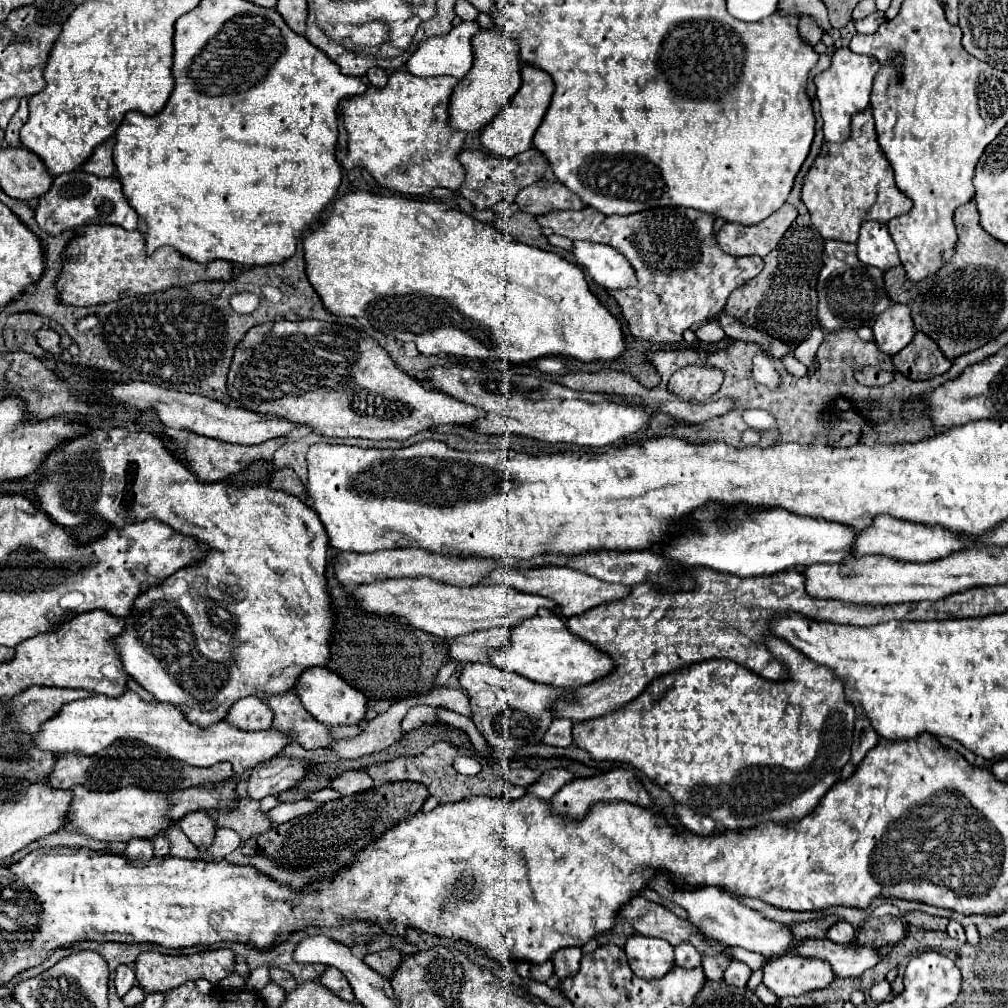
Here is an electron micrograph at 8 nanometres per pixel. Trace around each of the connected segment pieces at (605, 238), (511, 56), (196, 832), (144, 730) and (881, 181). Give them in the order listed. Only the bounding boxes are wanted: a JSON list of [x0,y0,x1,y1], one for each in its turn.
[[537,207,763,343],[449,29,521,133],[179,811,215,851],[33,691,293,777],[801,109,913,243]]

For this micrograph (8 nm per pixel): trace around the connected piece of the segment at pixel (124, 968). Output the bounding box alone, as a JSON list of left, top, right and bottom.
[115,965,135,997]

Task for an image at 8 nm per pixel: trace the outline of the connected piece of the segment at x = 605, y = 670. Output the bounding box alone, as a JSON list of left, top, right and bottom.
[489,609,615,689]

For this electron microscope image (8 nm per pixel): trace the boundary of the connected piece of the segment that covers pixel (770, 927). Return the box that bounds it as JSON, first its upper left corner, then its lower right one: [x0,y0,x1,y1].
[649,875,797,957]

